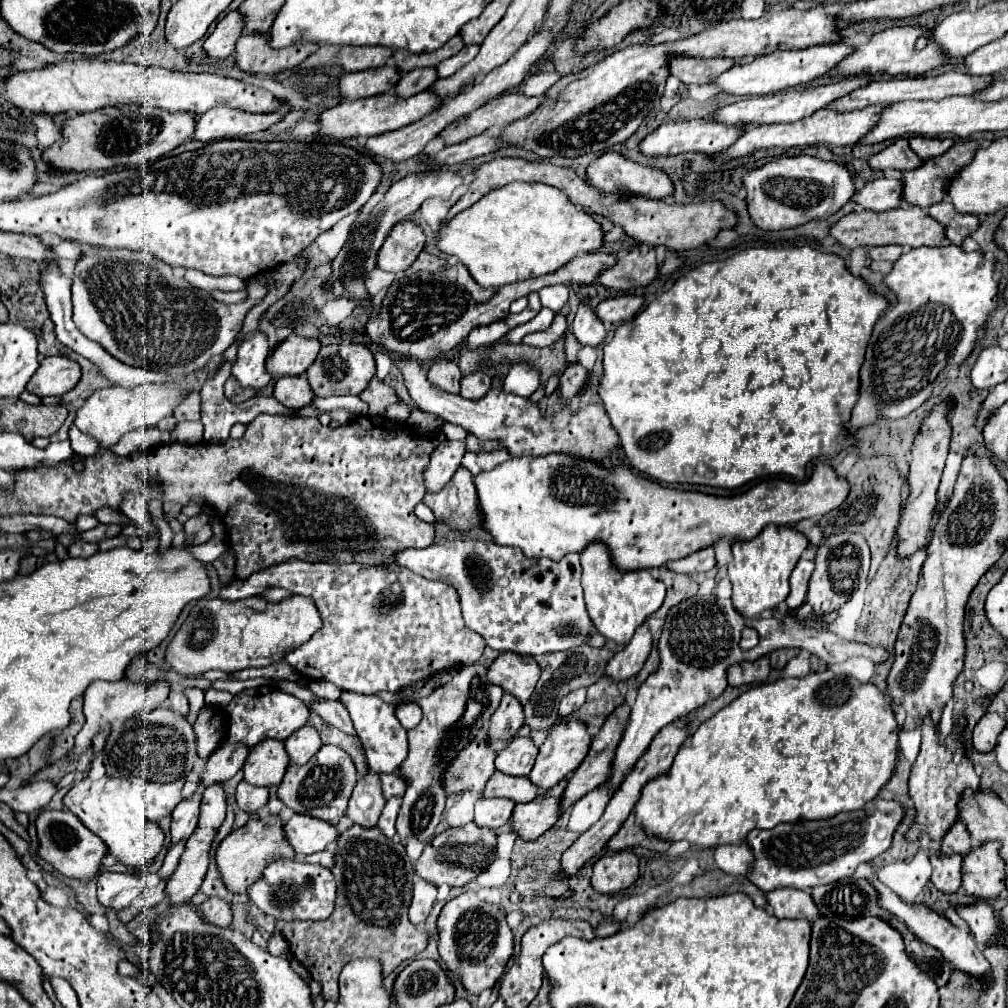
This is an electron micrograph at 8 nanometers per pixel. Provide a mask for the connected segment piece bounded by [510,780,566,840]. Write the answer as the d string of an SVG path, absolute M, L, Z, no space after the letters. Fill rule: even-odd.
M566 780L546 790L544 794L538 794L532 802L516 804L510 818L512 832L522 840L536 840L540 834L550 830L550 826L558 820L558 806L564 786Z

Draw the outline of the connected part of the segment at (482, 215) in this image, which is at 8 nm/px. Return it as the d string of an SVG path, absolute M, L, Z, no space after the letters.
M512 182L504 188L498 188L486 194L474 206L456 214L450 222L442 222L438 232L438 248L444 254L456 256L482 288L500 288L510 282L520 282L556 272L576 256L594 252L604 244L602 226L596 220L592 220L588 212L570 204L566 200L566 194L558 188L540 182Z

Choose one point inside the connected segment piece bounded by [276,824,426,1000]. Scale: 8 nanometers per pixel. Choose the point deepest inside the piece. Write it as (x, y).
(374, 876)

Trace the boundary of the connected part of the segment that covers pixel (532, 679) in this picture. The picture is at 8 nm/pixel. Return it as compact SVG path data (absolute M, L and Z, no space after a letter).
M502 652L488 668L490 684L500 686L506 694L518 698L520 704L528 702L538 678L538 662L532 656L522 656L514 652Z

